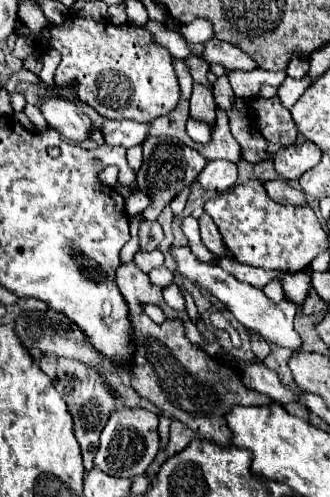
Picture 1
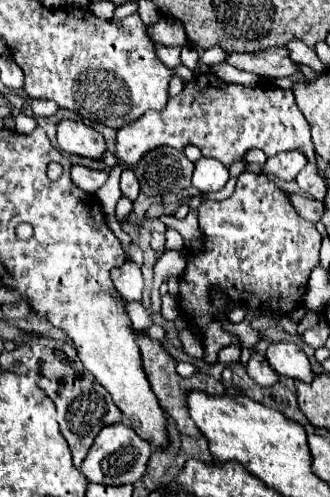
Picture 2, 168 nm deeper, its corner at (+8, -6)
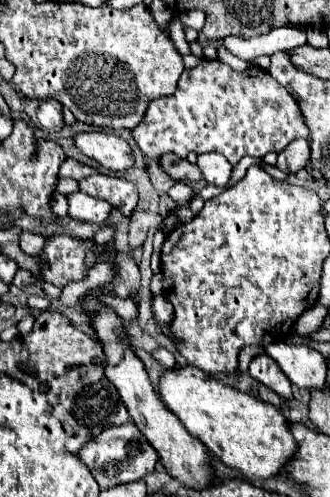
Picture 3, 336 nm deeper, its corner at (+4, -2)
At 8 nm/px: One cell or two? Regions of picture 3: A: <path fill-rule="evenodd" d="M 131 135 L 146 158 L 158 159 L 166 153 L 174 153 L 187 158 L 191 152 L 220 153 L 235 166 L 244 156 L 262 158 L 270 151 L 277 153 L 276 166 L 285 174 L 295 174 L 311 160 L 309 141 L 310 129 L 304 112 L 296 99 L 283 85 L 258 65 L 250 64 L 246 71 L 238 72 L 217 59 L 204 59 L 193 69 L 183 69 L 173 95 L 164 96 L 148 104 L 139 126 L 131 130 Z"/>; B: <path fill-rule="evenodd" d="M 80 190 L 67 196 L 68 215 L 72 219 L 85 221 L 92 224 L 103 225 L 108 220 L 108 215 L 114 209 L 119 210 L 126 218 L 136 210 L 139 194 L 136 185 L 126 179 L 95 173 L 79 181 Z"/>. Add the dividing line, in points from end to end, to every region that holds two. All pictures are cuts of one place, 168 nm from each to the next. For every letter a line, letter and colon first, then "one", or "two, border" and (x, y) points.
A: two, border (308, 142), (304, 138), (296, 137), (277, 154)
B: two, border (79, 190), (106, 200), (114, 208)

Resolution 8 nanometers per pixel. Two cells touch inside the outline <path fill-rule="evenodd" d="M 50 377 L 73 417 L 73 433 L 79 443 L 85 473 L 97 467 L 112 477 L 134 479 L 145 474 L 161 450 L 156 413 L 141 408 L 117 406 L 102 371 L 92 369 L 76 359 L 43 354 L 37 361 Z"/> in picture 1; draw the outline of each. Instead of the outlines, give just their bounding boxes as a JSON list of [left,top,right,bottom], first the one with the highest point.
[[37,354,118,473],[93,408,161,480]]

